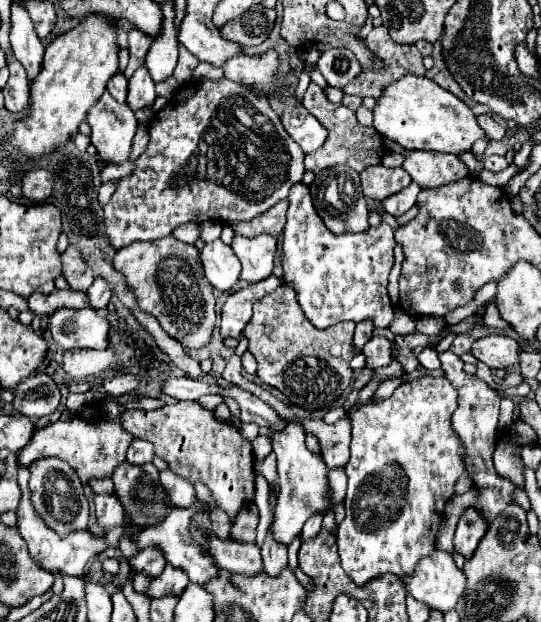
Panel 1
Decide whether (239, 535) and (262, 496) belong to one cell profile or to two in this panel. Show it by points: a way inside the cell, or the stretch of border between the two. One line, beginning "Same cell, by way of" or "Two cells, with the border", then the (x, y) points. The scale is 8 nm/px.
Two cells, with the border (253, 502), (257, 506), (260, 516), (260, 521), (257, 526), (257, 541), (255, 543)

